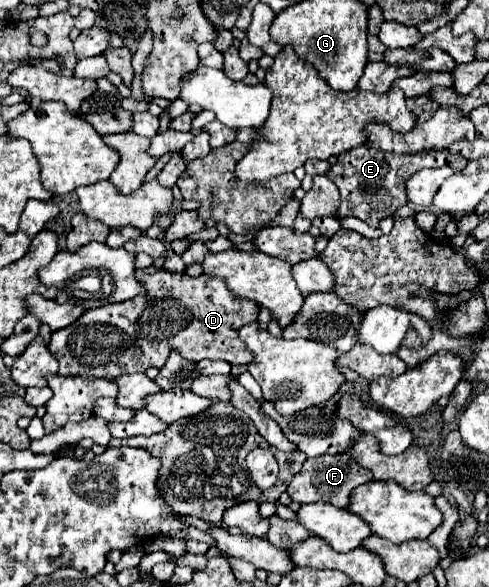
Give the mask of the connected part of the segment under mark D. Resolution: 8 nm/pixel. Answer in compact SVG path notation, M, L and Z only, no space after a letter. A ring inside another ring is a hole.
M158 265L136 269L136 279L146 287L144 295L126 303L88 309L74 325L52 333L48 347L60 361L60 375L116 379L148 367L160 369L170 351L178 351L192 361L222 359L232 365L248 365L252 361L252 353L240 341L238 331L240 325L258 319L260 307L254 301L240 301L216 277L170 273Z

